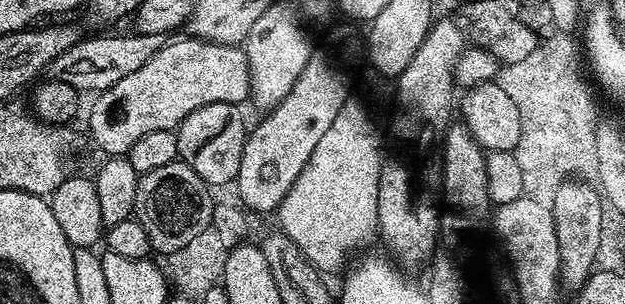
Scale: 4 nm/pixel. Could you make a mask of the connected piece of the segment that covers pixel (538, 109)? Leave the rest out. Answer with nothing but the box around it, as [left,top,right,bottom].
[501,30,605,209]

